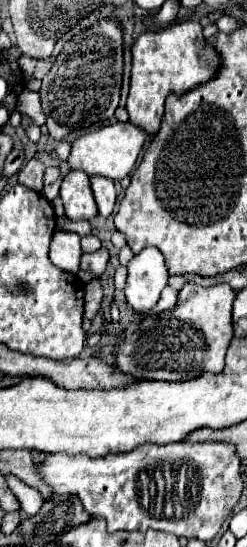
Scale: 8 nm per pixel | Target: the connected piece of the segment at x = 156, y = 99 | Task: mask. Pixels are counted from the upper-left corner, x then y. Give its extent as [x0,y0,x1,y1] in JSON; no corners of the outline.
[126,18,220,134]

